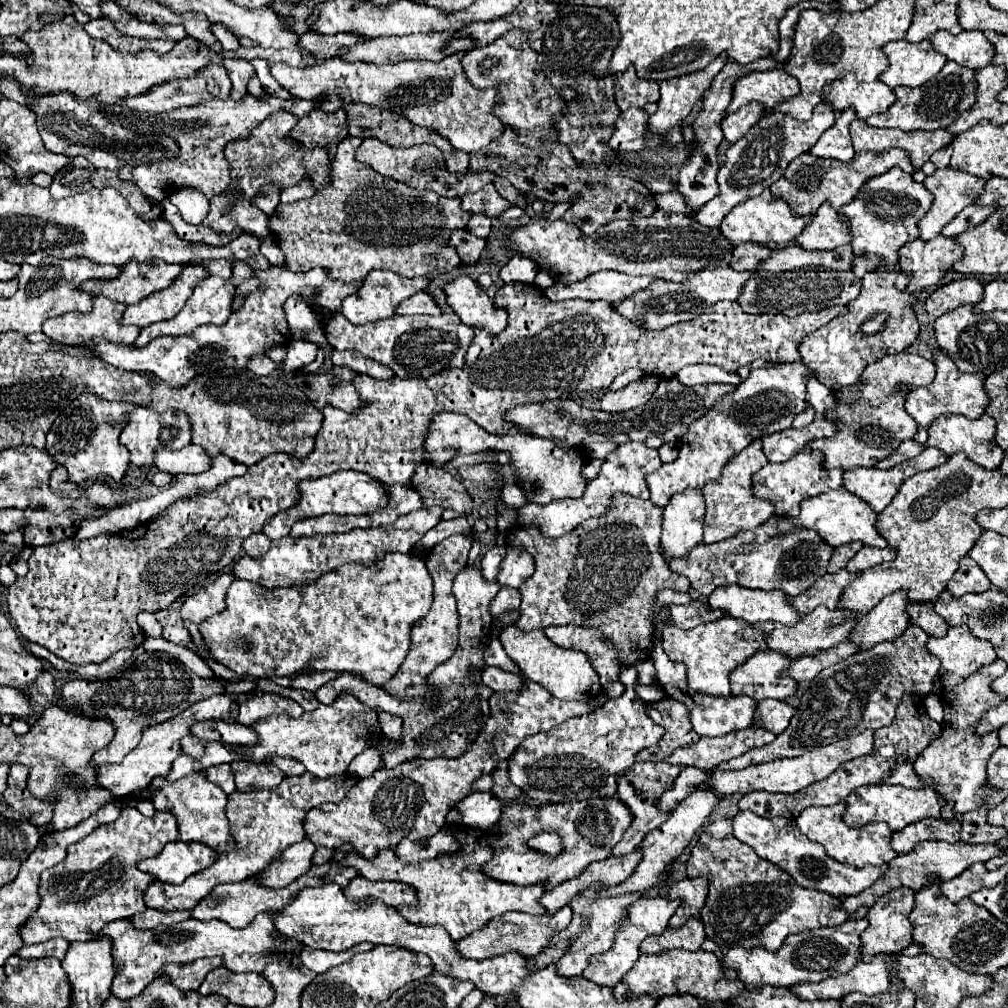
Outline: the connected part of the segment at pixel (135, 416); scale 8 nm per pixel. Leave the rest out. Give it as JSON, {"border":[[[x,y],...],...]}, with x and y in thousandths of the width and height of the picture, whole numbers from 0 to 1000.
{"border":[[[134,404],[130,410],[124,412],[124,422],[120,428],[120,439],[128,445],[130,449],[130,459],[136,463],[148,463],[152,459],[154,445],[162,441],[162,438],[189,438],[189,424],[188,424],[188,414],[184,410],[176,408],[164,408],[156,410],[146,404]]]}

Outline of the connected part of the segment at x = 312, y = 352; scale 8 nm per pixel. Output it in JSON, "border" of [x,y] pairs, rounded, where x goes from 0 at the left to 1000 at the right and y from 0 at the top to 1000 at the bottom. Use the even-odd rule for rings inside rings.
{"border":[[[289,338],[283,354],[283,370],[289,372],[295,366],[305,364],[309,358],[313,358],[314,352],[314,342],[309,338]]]}

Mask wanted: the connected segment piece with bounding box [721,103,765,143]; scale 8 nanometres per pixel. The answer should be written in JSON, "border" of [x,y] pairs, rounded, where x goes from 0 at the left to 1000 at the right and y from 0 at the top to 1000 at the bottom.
{"border":[[[743,102],[743,104],[737,104],[735,108],[731,108],[729,112],[721,114],[721,116],[715,120],[717,136],[721,138],[721,142],[729,142],[729,140],[733,140],[735,136],[739,136],[739,132],[755,118],[757,110],[759,110],[759,108],[757,108],[753,102]]]}

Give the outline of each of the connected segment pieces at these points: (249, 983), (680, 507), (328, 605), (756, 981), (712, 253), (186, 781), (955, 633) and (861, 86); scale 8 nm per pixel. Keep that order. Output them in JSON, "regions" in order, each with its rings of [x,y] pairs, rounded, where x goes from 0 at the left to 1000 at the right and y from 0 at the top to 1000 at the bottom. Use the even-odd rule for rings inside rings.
{"regions":[[[[221,959],[203,969],[197,987],[221,987],[227,995],[239,999],[265,999],[273,991],[267,973],[259,965],[231,965]]],[[[682,485],[666,493],[664,501],[658,503],[658,529],[654,537],[658,551],[674,555],[697,539],[697,517],[699,497],[695,487]]],[[[386,549],[380,557],[374,557],[374,561],[368,563],[354,559],[338,561],[299,584],[287,582],[267,586],[257,584],[257,580],[251,576],[233,574],[225,584],[225,608],[217,608],[217,612],[201,616],[201,620],[197,620],[197,628],[207,650],[215,658],[233,666],[237,672],[247,670],[257,674],[261,670],[344,666],[368,680],[380,680],[394,668],[396,660],[400,658],[406,646],[408,620],[426,606],[428,596],[430,576],[424,563],[420,561],[420,555],[400,549]]],[[[842,912],[832,920],[814,920],[809,924],[797,924],[783,928],[771,943],[761,941],[735,941],[725,939],[717,951],[715,959],[729,961],[731,969],[739,975],[741,981],[751,981],[757,977],[783,979],[797,973],[816,973],[820,969],[838,967],[852,953],[852,926],[860,920],[860,912]]],[[[652,207],[646,215],[632,219],[608,219],[590,233],[578,233],[570,223],[557,219],[531,217],[511,225],[503,233],[507,249],[531,259],[543,267],[551,281],[570,281],[592,269],[608,267],[620,273],[644,273],[660,279],[678,279],[684,271],[703,265],[721,265],[727,243],[709,225],[693,223],[678,211],[662,211]]],[[[193,765],[182,773],[176,775],[166,775],[164,771],[154,771],[154,775],[150,775],[148,779],[148,793],[152,795],[156,805],[164,805],[174,809],[174,813],[178,814],[178,828],[180,834],[199,834],[203,838],[207,838],[209,842],[217,842],[217,844],[229,844],[231,842],[231,834],[229,834],[229,826],[227,826],[227,814],[223,809],[223,801],[221,801],[221,783],[217,783],[217,779],[211,779],[211,775],[207,775],[203,771],[203,765]]],[[[953,620],[953,622],[941,622],[939,630],[930,634],[930,632],[922,632],[920,636],[920,646],[928,652],[932,652],[934,656],[934,664],[932,668],[928,670],[927,682],[923,688],[936,691],[941,687],[941,684],[945,684],[947,680],[951,680],[951,676],[959,674],[961,668],[967,668],[971,666],[975,660],[981,660],[989,654],[989,648],[985,644],[985,640],[979,640],[979,636],[975,634],[969,634],[963,630],[963,626],[959,624],[959,620]]],[[[842,72],[832,80],[826,80],[816,100],[824,104],[826,110],[836,110],[840,106],[846,106],[850,118],[860,118],[884,106],[888,102],[888,94],[880,84],[876,84],[876,80],[858,82],[850,80],[848,72]]]]}

